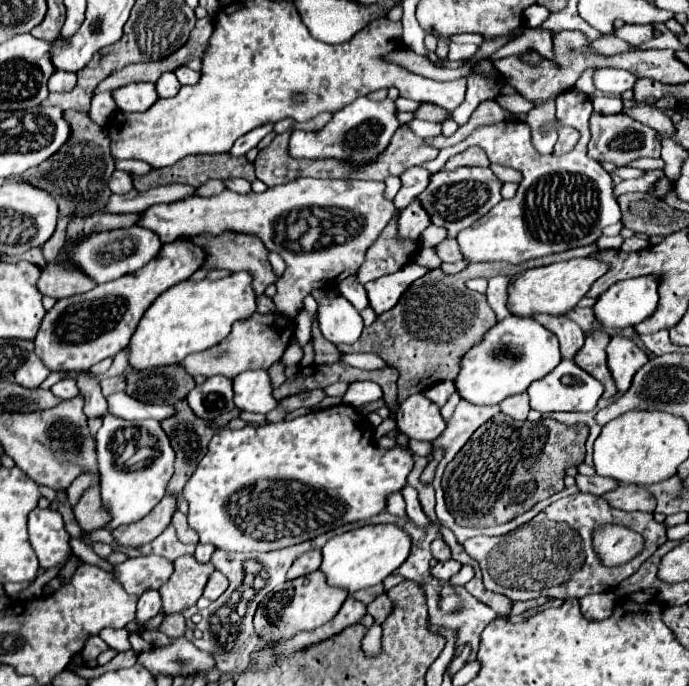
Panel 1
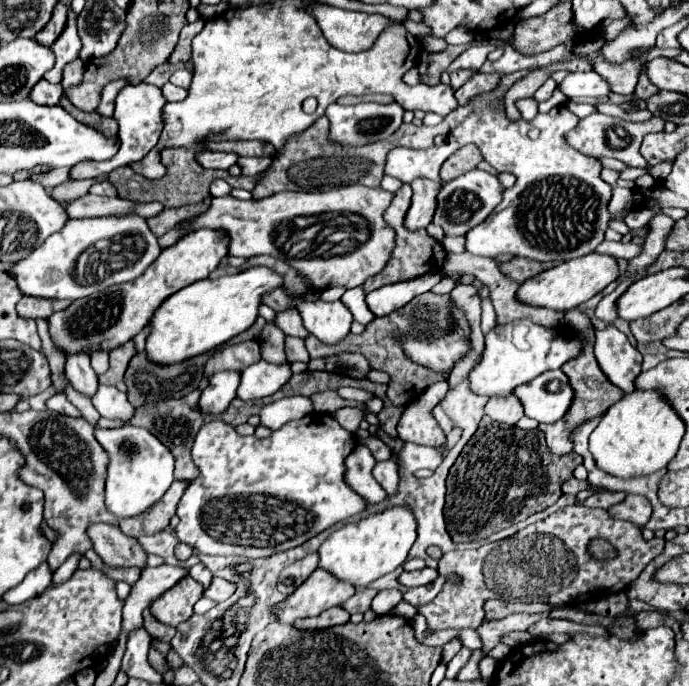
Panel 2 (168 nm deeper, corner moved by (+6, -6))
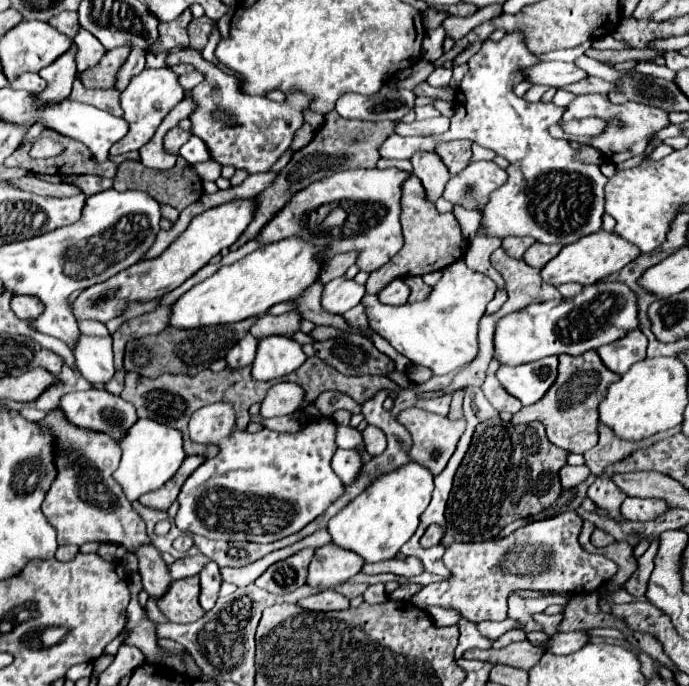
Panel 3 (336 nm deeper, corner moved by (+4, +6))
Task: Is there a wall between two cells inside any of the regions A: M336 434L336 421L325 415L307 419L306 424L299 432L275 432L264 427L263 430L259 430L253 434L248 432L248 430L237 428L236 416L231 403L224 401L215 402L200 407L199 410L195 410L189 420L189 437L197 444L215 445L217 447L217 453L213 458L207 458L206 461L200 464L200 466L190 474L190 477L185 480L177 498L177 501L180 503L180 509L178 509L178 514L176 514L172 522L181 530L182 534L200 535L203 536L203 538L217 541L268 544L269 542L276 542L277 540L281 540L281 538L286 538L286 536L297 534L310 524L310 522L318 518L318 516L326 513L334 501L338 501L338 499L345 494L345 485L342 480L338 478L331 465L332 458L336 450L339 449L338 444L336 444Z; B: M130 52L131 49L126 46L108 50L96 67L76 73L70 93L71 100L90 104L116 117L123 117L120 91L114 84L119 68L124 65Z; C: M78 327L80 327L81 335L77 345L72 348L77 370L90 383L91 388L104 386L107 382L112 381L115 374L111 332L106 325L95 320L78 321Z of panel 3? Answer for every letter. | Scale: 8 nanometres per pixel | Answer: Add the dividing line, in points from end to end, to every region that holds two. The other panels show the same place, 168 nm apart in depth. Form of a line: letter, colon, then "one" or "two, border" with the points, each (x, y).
A: one
B: two, border (80, 72), (81, 83), (87, 88), (104, 89), (113, 87)
C: two, border (81, 335), (96, 335), (110, 335)

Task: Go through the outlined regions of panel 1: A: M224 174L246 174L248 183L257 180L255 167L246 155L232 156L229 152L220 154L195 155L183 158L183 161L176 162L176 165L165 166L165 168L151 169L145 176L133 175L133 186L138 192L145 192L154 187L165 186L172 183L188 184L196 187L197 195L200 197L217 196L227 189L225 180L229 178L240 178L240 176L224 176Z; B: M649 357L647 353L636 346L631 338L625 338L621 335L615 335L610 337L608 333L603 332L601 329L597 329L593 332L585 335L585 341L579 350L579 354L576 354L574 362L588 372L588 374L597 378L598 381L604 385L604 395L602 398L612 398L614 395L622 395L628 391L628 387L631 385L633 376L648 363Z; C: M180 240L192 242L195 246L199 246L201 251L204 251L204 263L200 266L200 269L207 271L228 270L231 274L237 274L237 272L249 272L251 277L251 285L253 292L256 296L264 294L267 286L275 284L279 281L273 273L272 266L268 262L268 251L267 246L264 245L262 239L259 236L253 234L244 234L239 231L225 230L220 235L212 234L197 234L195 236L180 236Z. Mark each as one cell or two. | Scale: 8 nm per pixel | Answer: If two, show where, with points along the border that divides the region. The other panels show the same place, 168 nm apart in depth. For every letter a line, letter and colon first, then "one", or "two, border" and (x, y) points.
A: two, border (224, 181), (218, 178), (211, 178), (196, 188)
B: two, border (611, 337), (605, 347), (606, 364), (613, 378), (617, 394)
C: one

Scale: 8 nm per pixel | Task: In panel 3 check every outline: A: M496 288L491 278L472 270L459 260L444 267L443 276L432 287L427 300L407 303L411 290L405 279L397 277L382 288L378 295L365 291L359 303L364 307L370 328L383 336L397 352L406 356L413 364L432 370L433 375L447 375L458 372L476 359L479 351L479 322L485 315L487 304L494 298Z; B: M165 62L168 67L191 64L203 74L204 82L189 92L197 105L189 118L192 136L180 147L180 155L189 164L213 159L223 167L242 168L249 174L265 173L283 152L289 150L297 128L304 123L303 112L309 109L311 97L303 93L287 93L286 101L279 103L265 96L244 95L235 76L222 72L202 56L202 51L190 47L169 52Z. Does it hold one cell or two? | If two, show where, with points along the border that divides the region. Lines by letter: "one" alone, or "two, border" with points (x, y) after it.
A: two, border (377, 295), (382, 303), (390, 305), (406, 303)
B: two, border (192, 135), (195, 134), (205, 144), (212, 158)

